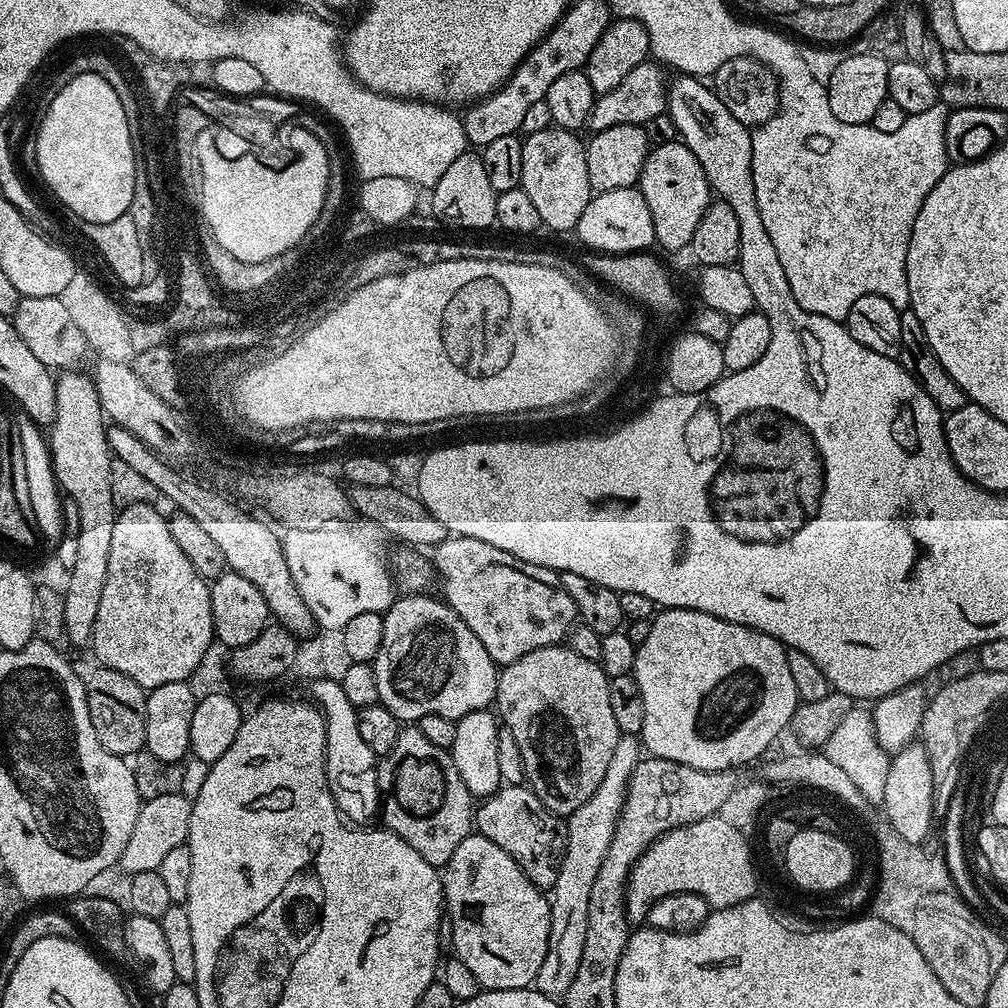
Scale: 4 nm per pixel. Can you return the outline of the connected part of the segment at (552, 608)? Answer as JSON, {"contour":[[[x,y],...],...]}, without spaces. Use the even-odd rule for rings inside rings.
{"contour":[[[455,534],[431,549],[430,559],[438,573],[438,588],[440,584],[444,591],[444,603],[474,630],[474,638],[486,646],[486,654],[498,666],[518,662],[530,650],[563,645],[577,623],[574,598],[566,594],[560,573],[552,568],[522,562],[490,542]]]}

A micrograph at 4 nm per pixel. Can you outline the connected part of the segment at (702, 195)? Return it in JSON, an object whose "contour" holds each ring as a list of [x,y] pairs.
{"contour":[[[679,139],[657,144],[642,166],[638,187],[642,198],[646,198],[646,206],[650,206],[650,218],[654,218],[656,244],[668,252],[680,252],[683,248],[685,251],[691,245],[694,230],[698,230],[698,222],[702,222],[702,214],[714,200],[702,162]]]}

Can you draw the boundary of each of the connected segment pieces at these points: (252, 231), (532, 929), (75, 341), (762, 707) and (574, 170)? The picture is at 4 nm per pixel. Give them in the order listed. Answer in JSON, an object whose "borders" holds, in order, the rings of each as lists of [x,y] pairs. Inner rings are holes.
{"borders":[[[[310,132],[298,134],[294,140],[296,152],[303,156],[299,162],[289,164],[286,170],[265,170],[256,168],[252,159],[230,162],[220,160],[220,155],[210,150],[210,142],[196,142],[195,163],[198,165],[199,215],[207,224],[212,237],[234,258],[242,262],[266,262],[266,258],[282,256],[290,250],[315,226],[323,200],[326,198],[328,182],[328,156],[323,143]]],[[[473,834],[462,838],[458,850],[450,858],[450,862],[442,869],[444,886],[443,907],[453,923],[453,942],[451,951],[455,959],[466,962],[466,967],[474,978],[478,978],[481,989],[514,990],[526,988],[536,983],[538,970],[542,970],[542,962],[546,962],[548,943],[552,933],[549,897],[524,871],[502,850],[502,846],[494,846],[490,838]]],[[[25,296],[10,319],[16,328],[18,338],[22,338],[26,346],[30,346],[30,354],[34,354],[34,358],[38,358],[38,362],[42,362],[50,370],[79,369],[84,355],[90,352],[88,340],[80,329],[78,316],[66,310],[60,296]]],[[[665,608],[657,611],[651,619],[650,634],[646,642],[636,646],[636,657],[631,676],[638,682],[638,690],[642,690],[642,707],[646,710],[646,722],[642,722],[642,744],[651,755],[666,758],[670,762],[682,762],[686,766],[694,766],[707,772],[727,772],[740,770],[743,764],[756,760],[780,735],[786,732],[797,705],[801,703],[798,690],[794,690],[794,677],[790,674],[788,649],[770,634],[762,634],[753,628],[747,628],[734,622],[726,622],[722,618],[714,618],[714,614],[706,614],[702,610],[689,608]]],[[[553,126],[538,130],[538,134],[524,136],[522,140],[524,173],[520,187],[530,194],[530,202],[534,202],[538,210],[541,225],[556,232],[571,233],[594,195],[586,170],[586,144],[576,136],[579,135],[575,131]]]]}

